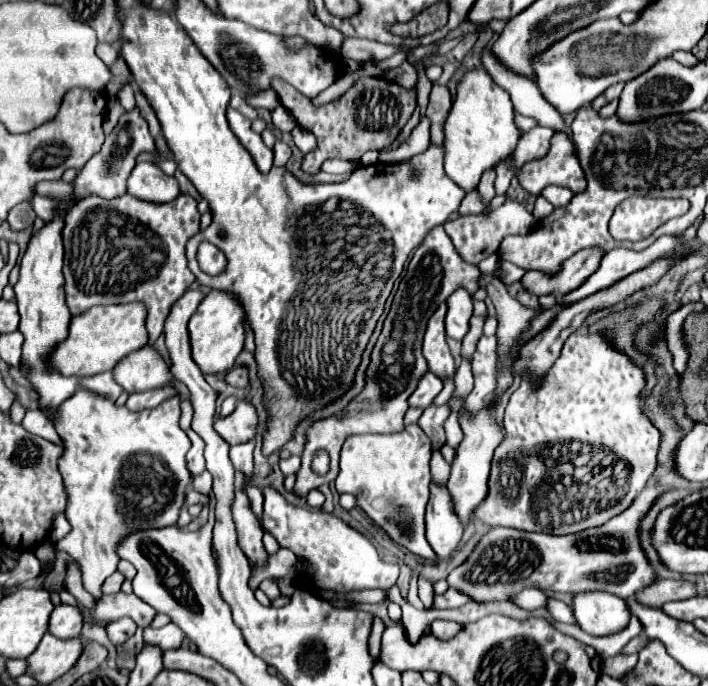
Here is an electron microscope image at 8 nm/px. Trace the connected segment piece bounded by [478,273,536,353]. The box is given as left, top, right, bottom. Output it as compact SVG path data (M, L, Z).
M482 273L478 277L478 285L486 289L488 297L492 299L496 311L498 311L498 339L500 339L500 351L508 351L516 339L520 339L520 331L524 331L524 323L530 323L530 319L536 315L536 311L522 307L516 299L512 299L506 291L506 285L494 275L494 273Z

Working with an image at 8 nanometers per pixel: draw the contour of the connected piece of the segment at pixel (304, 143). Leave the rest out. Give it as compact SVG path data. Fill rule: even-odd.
M294 127L290 135L292 135L294 145L296 145L302 153L308 153L308 151L312 151L312 147L316 147L316 137L310 135L310 133L308 133L306 129L302 129L302 127Z

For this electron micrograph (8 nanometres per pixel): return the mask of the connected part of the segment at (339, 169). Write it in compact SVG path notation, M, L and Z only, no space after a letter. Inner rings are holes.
M332 159L332 161L328 161L324 167L322 167L322 171L326 171L326 173L352 173L352 171L356 171L356 169L360 169L362 165L360 163L350 163L350 161L338 161L338 159Z

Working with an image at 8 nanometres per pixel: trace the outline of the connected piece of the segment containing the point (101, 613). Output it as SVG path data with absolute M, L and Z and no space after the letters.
M122 591L112 593L112 595L102 595L100 599L94 601L94 609L88 609L86 613L88 613L90 625L106 627L108 623L112 623L120 617L130 617L142 629L148 627L156 615L154 607L144 603L136 595L126 595Z

